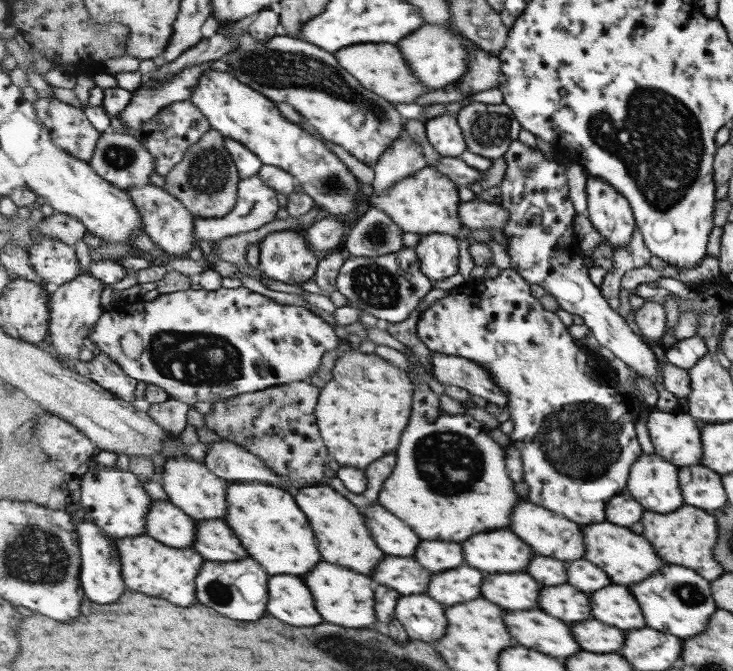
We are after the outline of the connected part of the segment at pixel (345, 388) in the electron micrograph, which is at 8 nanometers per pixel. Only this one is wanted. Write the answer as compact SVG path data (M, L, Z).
M347 350L341 355L333 369L333 380L322 388L318 398L316 415L322 437L327 445L331 458L342 466L366 469L371 462L399 448L401 434L405 432L411 412L416 386L401 368L393 366L389 360L376 353L361 353Z

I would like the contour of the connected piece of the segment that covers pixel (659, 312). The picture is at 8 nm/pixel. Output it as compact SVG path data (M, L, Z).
M645 300L642 307L634 313L635 322L647 342L661 343L663 336L667 334L667 312L665 312L663 305Z

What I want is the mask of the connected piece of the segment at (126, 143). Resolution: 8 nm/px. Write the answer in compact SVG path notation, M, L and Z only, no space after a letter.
M105 131L89 163L99 176L126 191L148 185L151 182L149 176L157 173L157 160L154 159L153 152L147 148L143 138L139 138L139 134L134 132L125 135Z

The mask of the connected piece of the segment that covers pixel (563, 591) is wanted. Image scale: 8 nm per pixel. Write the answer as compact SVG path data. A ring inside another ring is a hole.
M571 583L543 586L540 590L539 605L545 613L559 617L569 624L593 618L591 596Z

